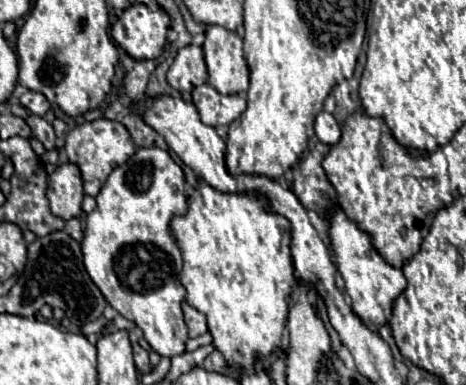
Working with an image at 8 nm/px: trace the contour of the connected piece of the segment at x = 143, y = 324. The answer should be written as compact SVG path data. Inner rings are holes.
M141 147L129 157L127 163L113 169L101 187L97 199L97 207L85 219L83 231L83 263L93 279L93 283L101 289L107 303L117 309L125 319L135 321L135 325L143 331L145 341L163 357L185 353L187 327L183 323L181 303L185 299L185 287L179 283L181 273L181 251L177 249L171 233L169 221L173 215L181 215L187 209L185 197L185 175L181 167L169 157L167 151L157 147Z

